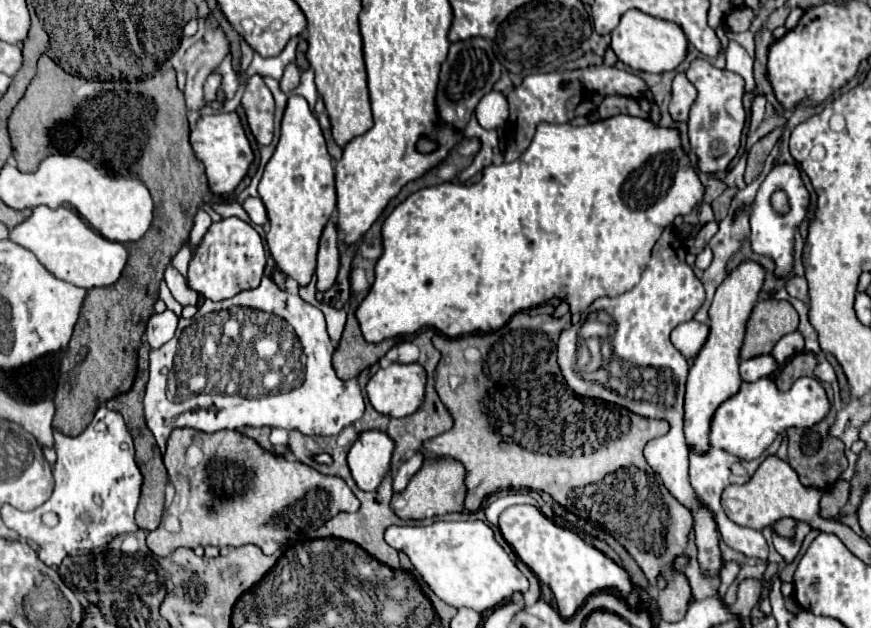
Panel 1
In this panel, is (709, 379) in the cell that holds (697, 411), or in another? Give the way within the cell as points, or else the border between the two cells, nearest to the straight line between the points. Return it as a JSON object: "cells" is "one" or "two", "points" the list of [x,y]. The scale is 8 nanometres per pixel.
{"cells":"one","points":[[707,395]]}

